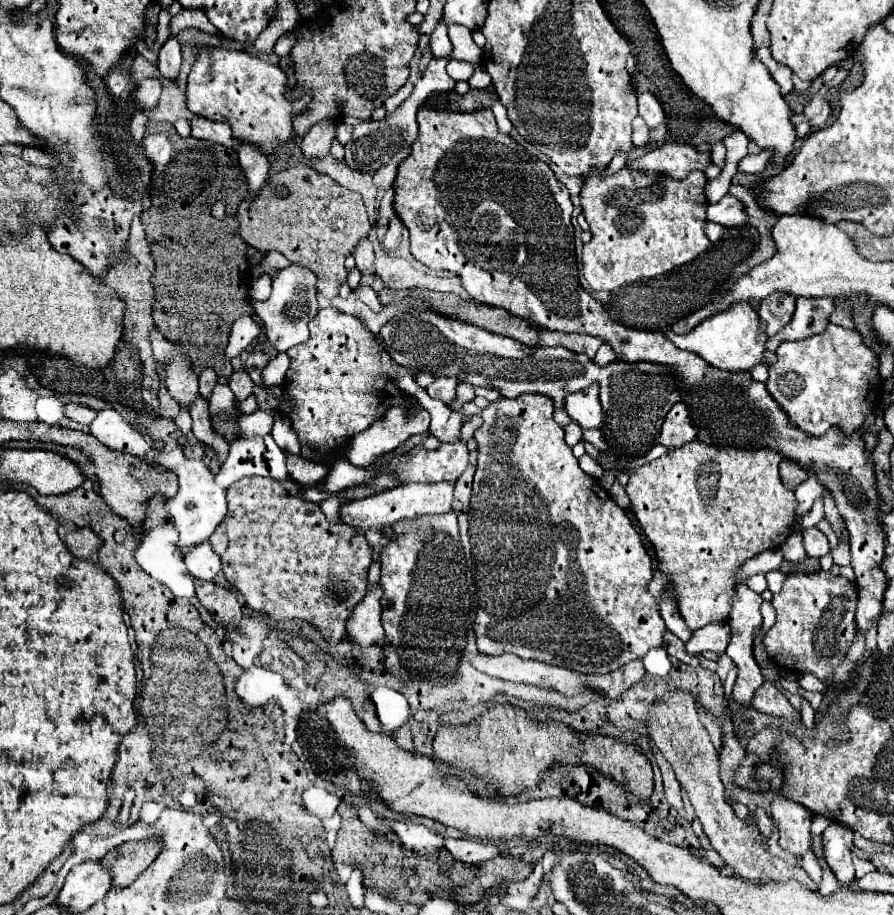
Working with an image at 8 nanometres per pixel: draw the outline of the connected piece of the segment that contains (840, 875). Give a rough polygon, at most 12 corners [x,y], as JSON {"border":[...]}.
{"border":[[833,822],[823,832],[829,868],[845,886],[851,868],[853,830]]}

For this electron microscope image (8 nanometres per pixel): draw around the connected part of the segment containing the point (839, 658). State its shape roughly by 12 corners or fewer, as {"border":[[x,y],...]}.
{"border":[[797,572],[771,600],[775,666],[831,680],[855,638],[857,588]]}

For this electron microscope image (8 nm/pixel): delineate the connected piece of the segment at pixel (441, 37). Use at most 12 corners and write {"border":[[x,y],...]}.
{"border":[[439,22],[429,48],[435,58],[447,58],[447,22]]}

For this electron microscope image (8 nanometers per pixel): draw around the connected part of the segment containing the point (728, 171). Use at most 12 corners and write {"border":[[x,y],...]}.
{"border":[[735,130],[725,136],[723,176],[733,178],[747,154],[749,138]]}

